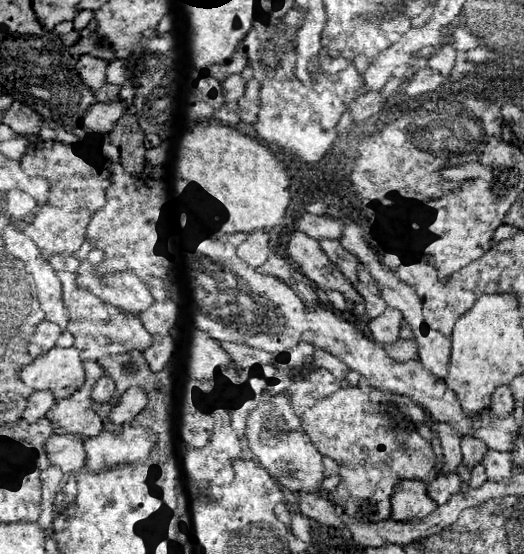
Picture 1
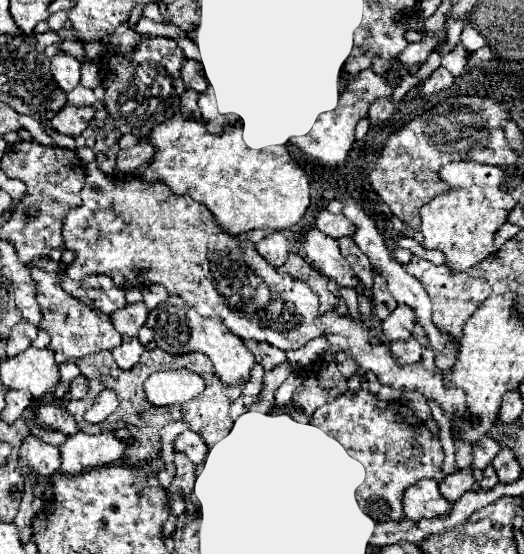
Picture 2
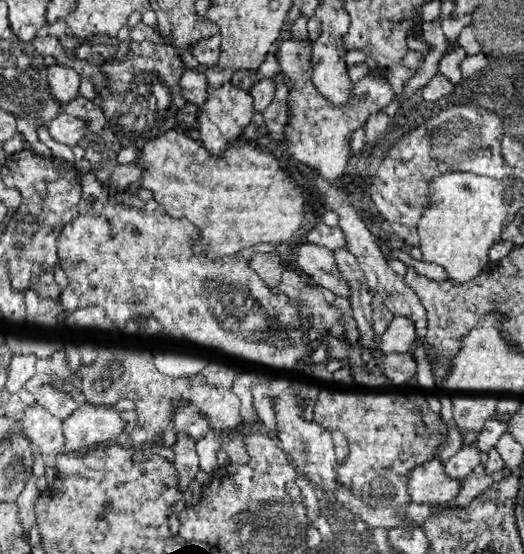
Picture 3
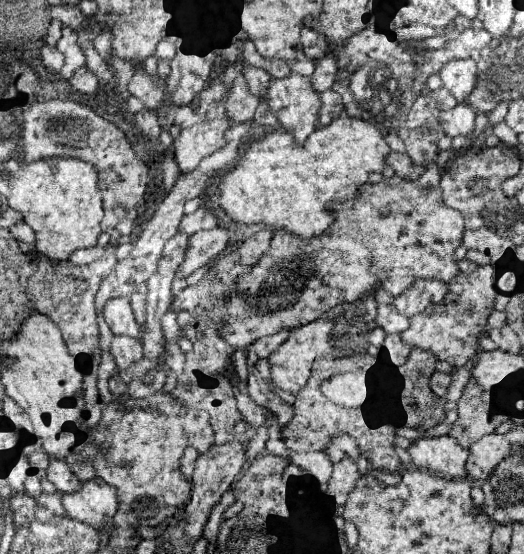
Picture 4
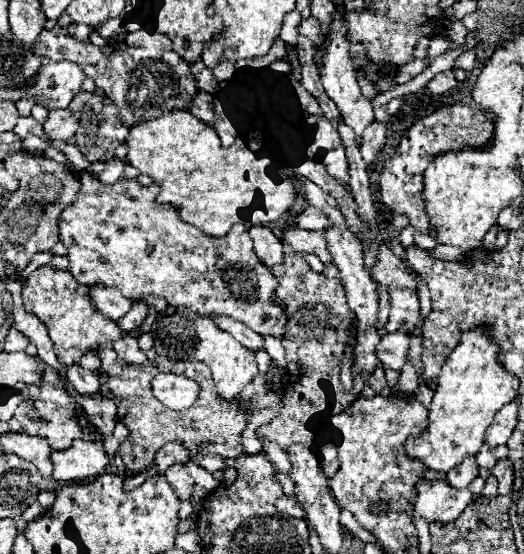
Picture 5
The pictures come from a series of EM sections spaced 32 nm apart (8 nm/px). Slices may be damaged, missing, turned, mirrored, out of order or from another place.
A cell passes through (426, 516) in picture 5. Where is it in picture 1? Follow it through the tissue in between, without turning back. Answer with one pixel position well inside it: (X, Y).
(410, 501)

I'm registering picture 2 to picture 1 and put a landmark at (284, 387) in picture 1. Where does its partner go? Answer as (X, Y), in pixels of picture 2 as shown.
(296, 387)

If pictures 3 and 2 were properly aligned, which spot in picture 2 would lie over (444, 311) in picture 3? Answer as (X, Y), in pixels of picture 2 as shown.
(447, 296)

